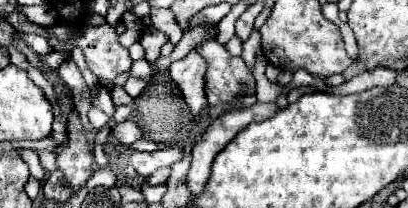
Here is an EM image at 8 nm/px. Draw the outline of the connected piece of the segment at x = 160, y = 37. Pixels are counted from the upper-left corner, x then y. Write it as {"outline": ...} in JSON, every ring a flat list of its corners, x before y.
{"outline":[[145,28,143,30,143,36,141,36,141,46,145,48,145,58,147,60,157,60,157,56,159,56,159,50,161,50,161,46,167,42,169,38,167,38,167,34,165,32,161,32,161,30,157,30,157,28]]}

